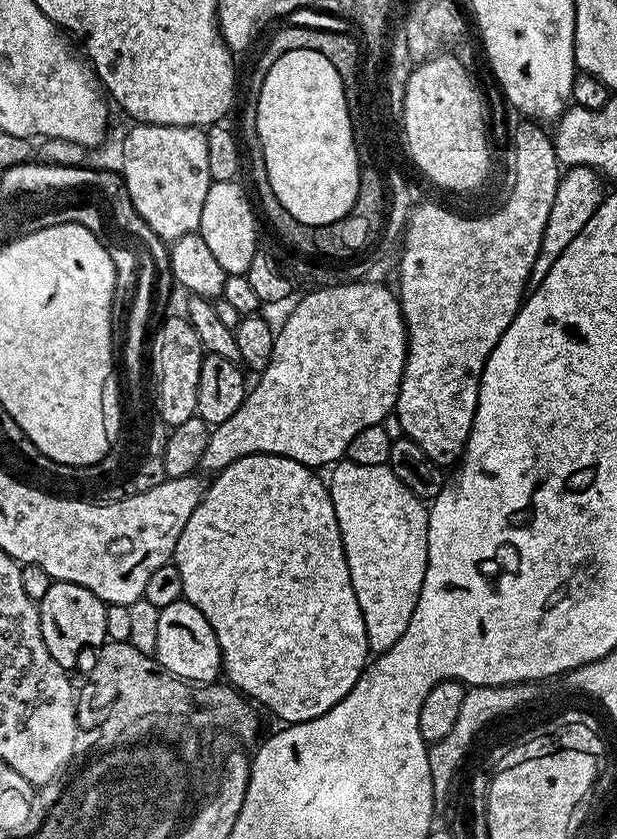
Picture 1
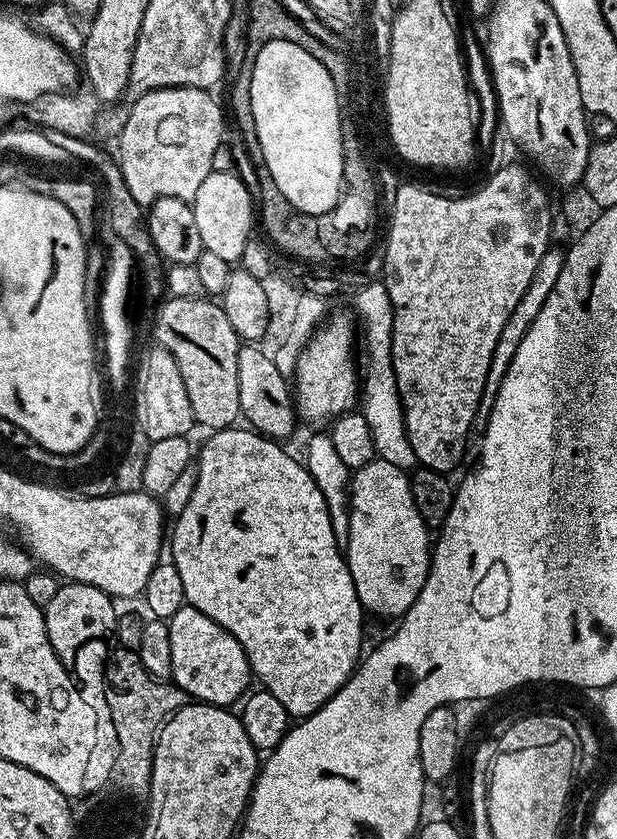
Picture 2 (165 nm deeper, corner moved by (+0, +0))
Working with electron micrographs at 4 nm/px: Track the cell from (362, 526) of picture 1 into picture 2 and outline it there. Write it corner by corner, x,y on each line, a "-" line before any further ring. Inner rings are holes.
379,458
355,469
346,511
346,559
358,602
371,615
405,616
426,582
430,563
430,529
414,506
409,475

